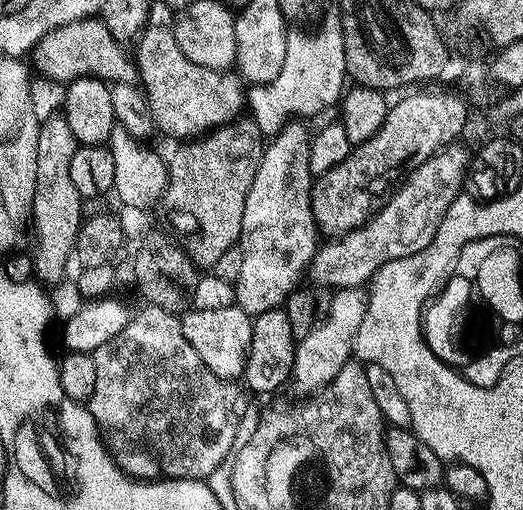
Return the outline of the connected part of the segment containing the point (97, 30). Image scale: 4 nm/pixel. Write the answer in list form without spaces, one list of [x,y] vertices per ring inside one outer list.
[[[88,16],[78,22],[58,26],[40,40],[33,51],[33,58],[51,78],[60,84],[76,82],[79,78],[102,78],[108,84],[129,82],[129,76],[121,68],[119,60],[113,56],[113,32],[98,17]]]

